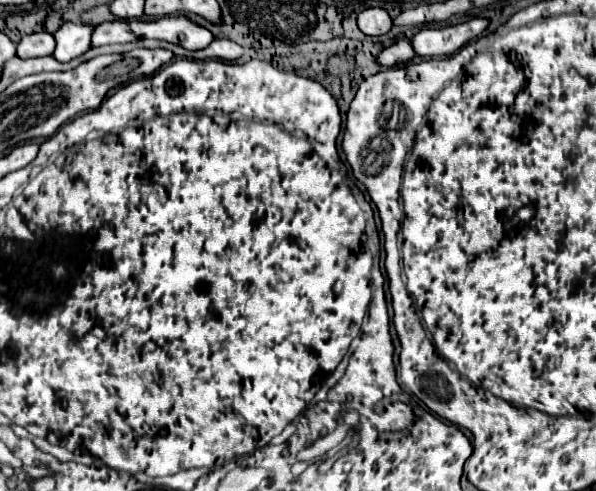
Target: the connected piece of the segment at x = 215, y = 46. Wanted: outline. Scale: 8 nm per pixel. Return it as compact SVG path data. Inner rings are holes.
M213 40L207 48L203 50L187 50L187 58L197 58L197 60L205 60L205 58L219 58L219 60L227 60L227 62L233 62L237 58L243 56L243 48L231 40Z

